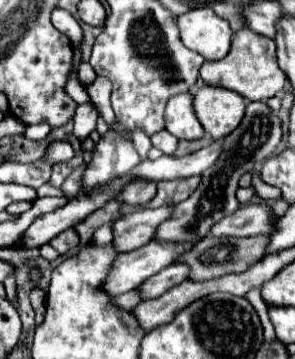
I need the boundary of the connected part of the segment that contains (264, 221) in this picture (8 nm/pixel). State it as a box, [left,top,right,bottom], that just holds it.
[210,205,276,237]

